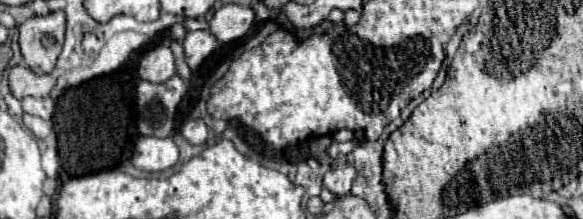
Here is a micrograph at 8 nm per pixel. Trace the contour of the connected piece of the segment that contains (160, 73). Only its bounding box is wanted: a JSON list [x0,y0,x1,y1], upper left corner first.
[138,46,176,84]

